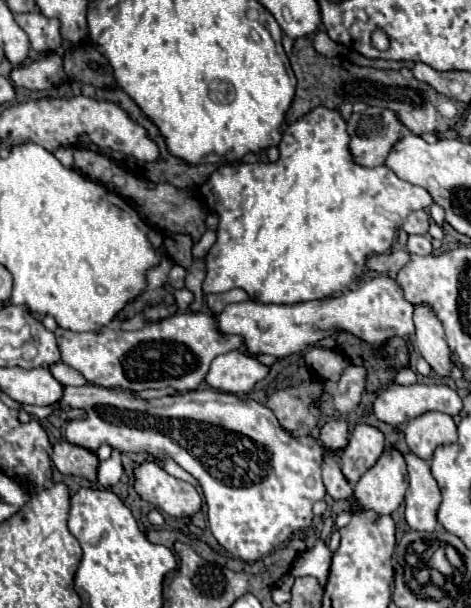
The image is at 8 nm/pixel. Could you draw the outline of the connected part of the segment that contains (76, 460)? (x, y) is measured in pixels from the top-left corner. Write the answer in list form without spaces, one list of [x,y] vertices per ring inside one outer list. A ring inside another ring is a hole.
[[[58,441],[54,445],[52,463],[60,473],[86,473],[86,479],[92,481],[98,469],[98,457],[92,451],[72,445],[68,441]]]

